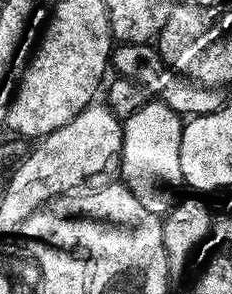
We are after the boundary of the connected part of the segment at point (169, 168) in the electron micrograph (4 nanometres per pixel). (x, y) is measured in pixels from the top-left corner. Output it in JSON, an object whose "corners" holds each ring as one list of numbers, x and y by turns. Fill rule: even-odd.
{"corners":[[147,101,125,116,122,124,122,162,120,175,127,187,141,199,144,209,162,217,170,210,170,187,183,182,180,169,180,145,184,119,179,112,157,101]]}

